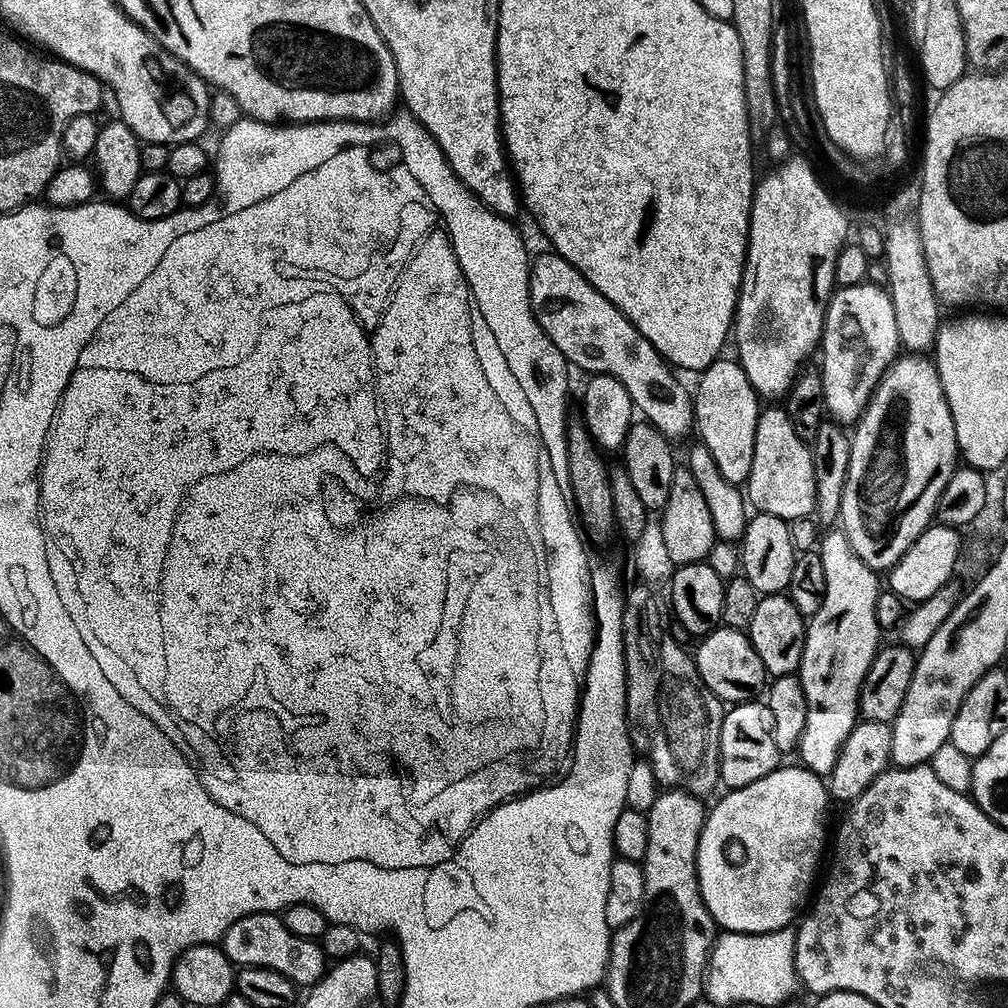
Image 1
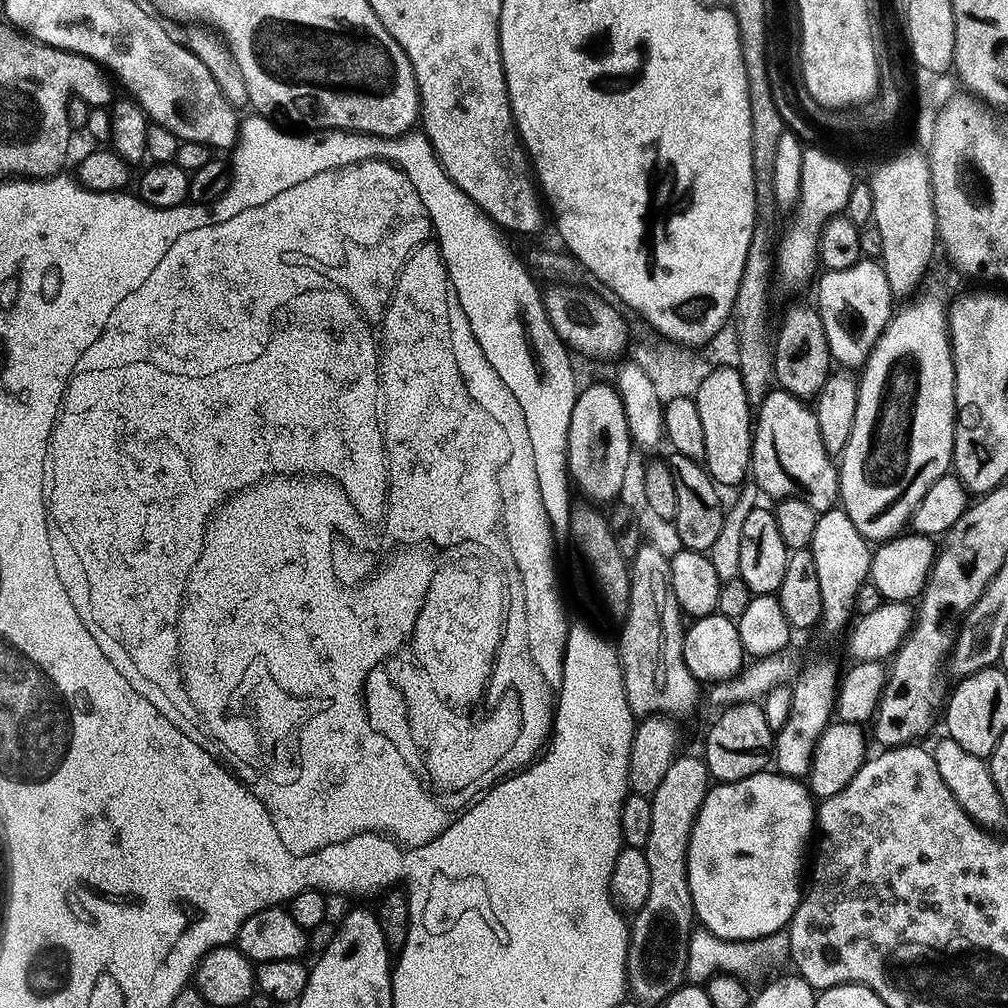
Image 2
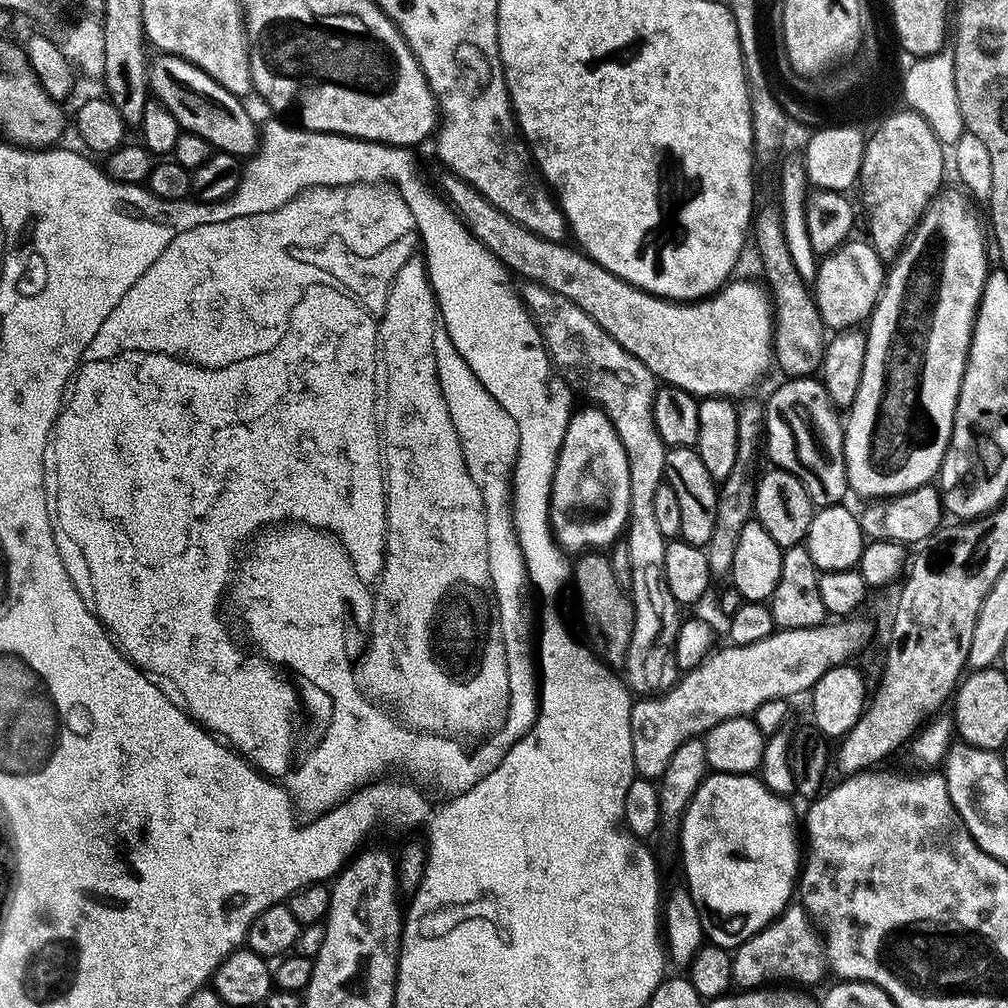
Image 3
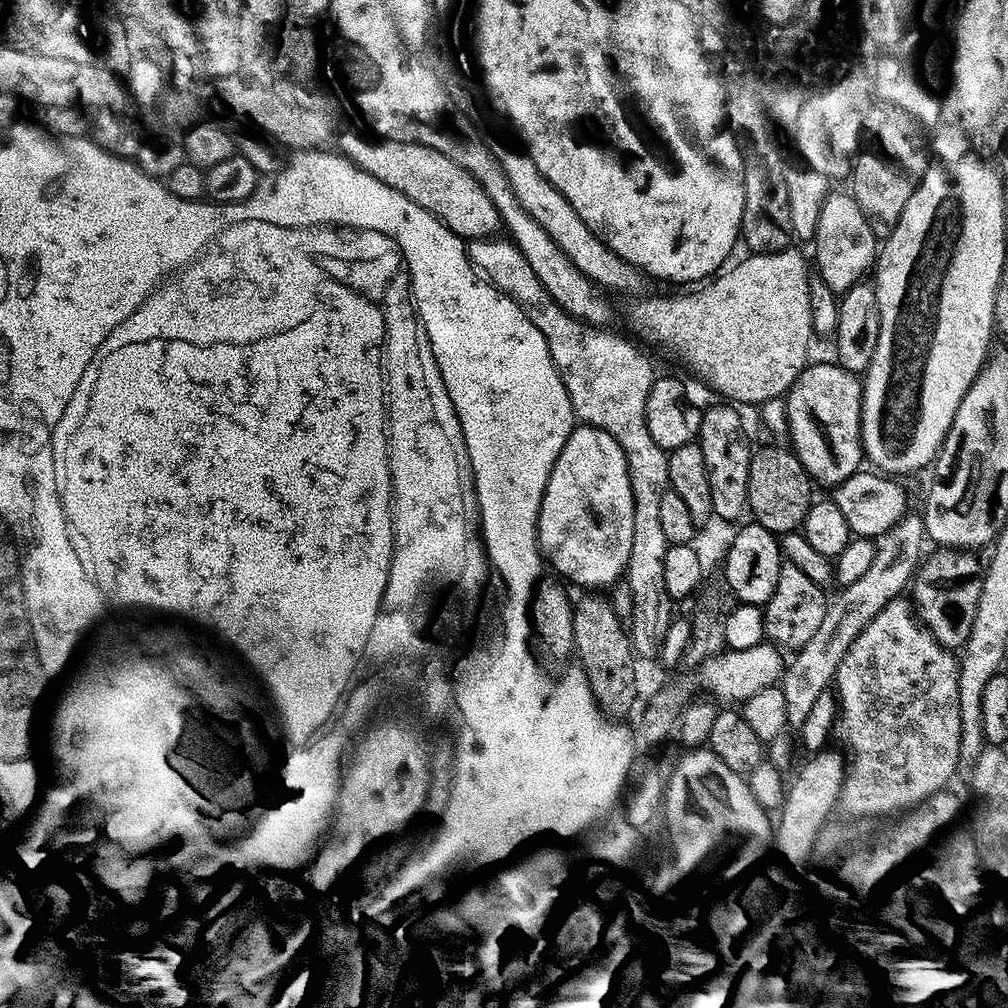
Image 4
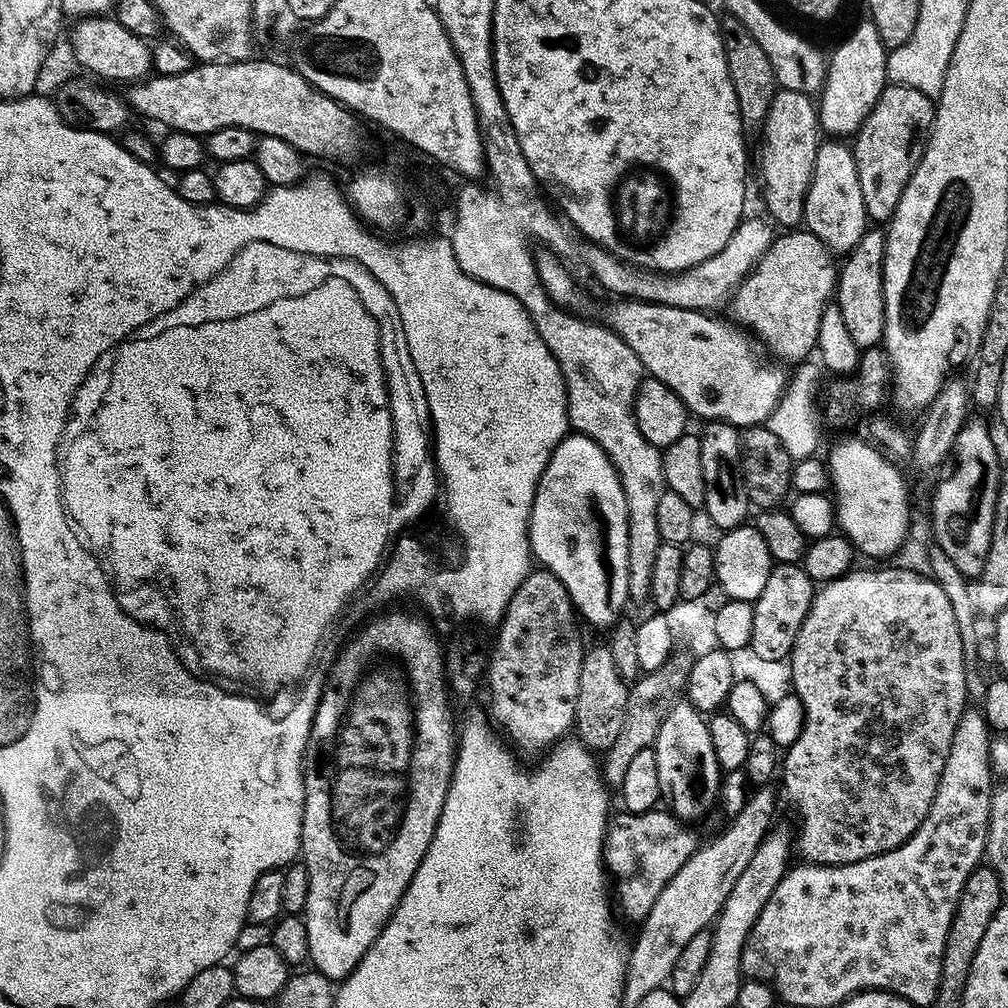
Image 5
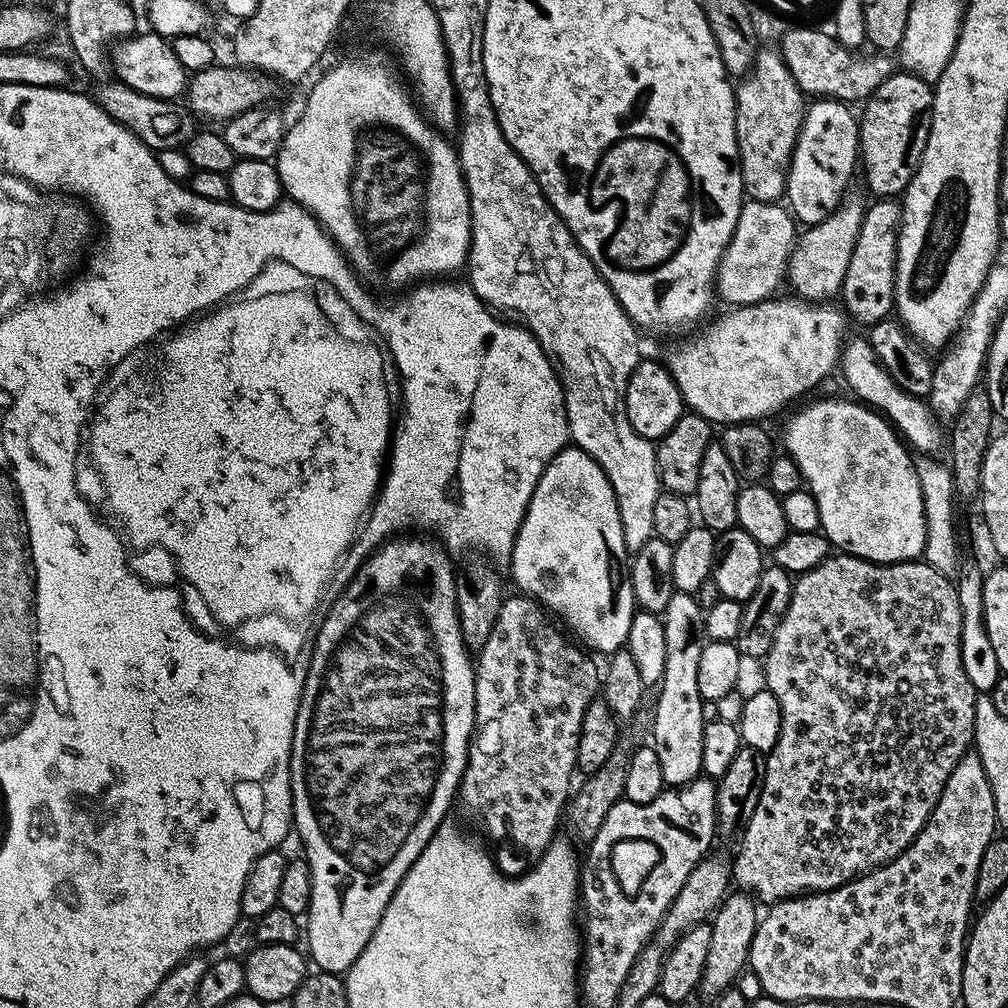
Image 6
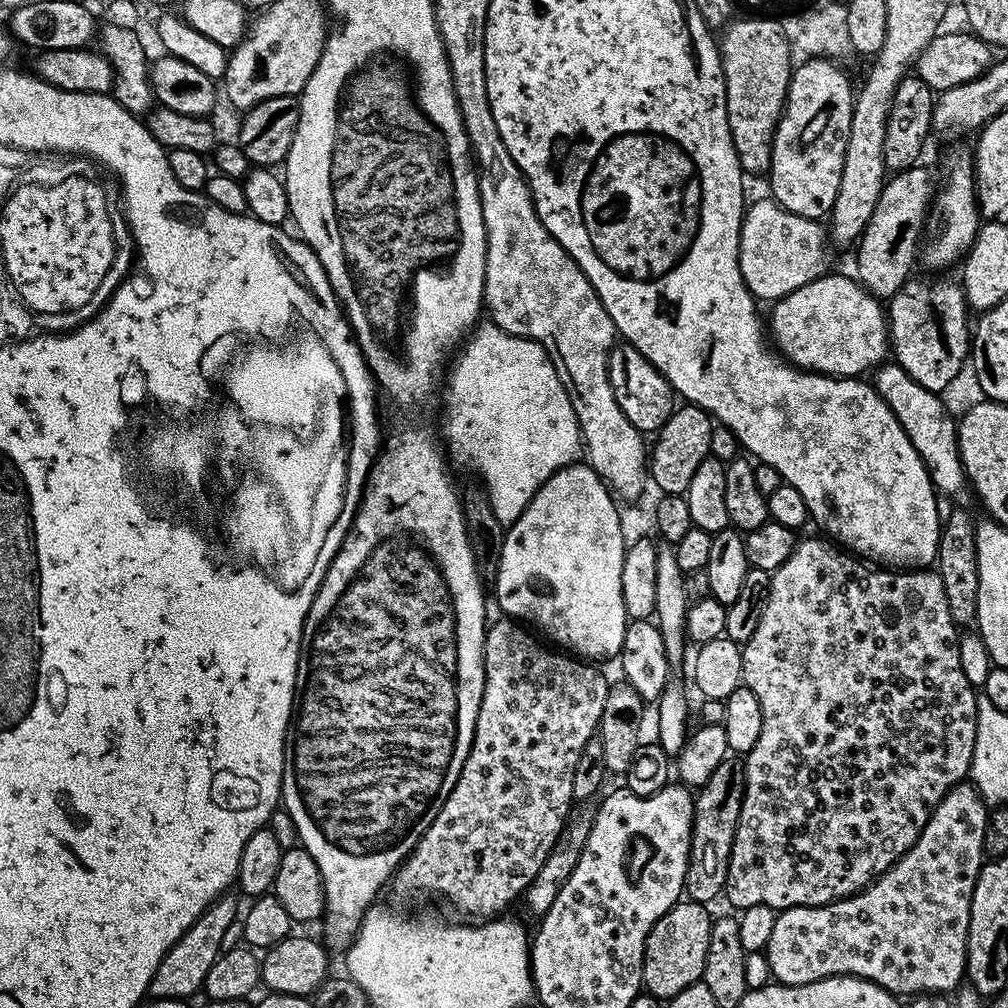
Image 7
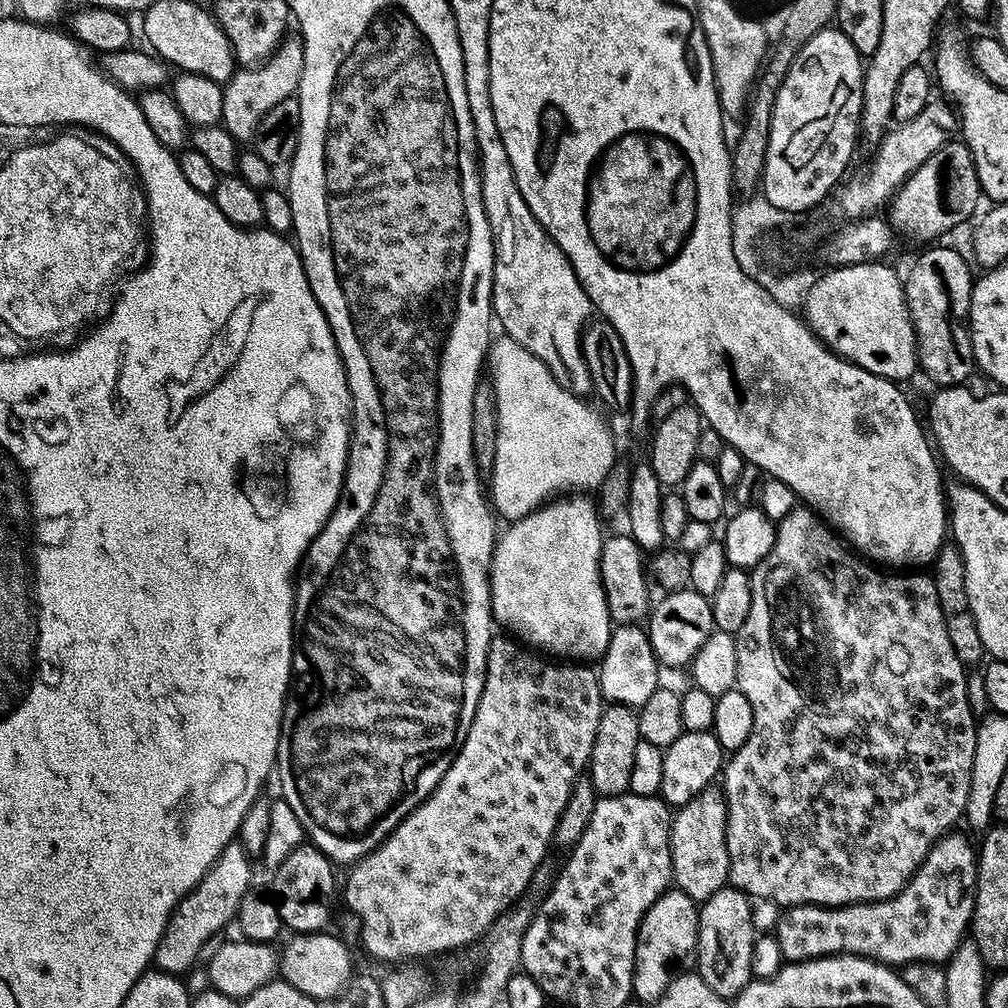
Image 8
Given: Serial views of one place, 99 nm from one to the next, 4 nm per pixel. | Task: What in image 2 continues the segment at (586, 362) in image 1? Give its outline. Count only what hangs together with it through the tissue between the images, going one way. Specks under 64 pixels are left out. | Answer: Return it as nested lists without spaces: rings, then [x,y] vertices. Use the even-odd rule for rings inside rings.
[[[556,282],[545,287],[542,292],[542,303],[548,315],[546,322],[554,326],[557,341],[564,346],[569,344],[573,353],[585,352],[586,355],[597,356],[600,360],[615,361],[623,357],[630,348],[627,322],[602,297],[572,287],[576,286],[568,282]]]

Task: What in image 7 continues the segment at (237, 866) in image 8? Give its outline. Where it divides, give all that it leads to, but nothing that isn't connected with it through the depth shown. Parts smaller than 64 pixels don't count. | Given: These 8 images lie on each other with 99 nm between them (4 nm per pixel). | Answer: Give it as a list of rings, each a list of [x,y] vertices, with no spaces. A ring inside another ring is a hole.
[[[225,894],[217,899],[163,956],[162,962],[159,963],[158,970],[155,971],[154,978],[149,984],[149,995],[153,999],[186,1000],[189,999],[188,996],[196,992],[198,994],[203,989],[206,974],[209,973],[221,951],[222,945],[220,944],[232,922],[235,918],[237,921],[238,918],[238,908],[236,912],[236,902],[231,896]]]

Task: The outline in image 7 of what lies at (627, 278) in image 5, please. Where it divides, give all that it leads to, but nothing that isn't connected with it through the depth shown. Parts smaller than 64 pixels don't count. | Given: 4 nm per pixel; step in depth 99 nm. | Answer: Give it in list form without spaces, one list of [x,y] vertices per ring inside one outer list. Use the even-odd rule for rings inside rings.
[[[772,195],[745,205],[740,214],[736,276],[743,289],[755,296],[757,301],[775,302],[780,300],[797,283],[796,271],[799,270],[800,259],[804,256],[804,231],[806,231],[806,225],[803,220],[798,218],[798,214],[794,214],[785,207],[784,203],[778,202],[778,199]]]

